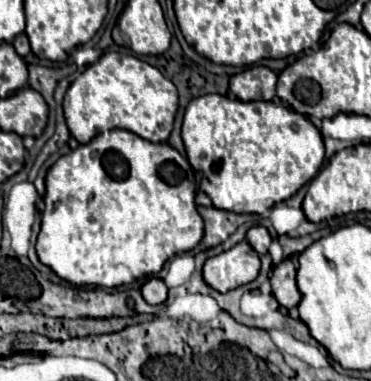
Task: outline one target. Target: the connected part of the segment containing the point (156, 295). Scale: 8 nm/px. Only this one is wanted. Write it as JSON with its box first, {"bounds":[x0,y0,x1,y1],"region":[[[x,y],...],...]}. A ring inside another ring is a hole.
{"bounds":[142,278,168,306],"region":[[[150,278],[144,286],[142,286],[142,296],[148,304],[158,306],[164,304],[168,300],[168,288],[160,278]]]}

